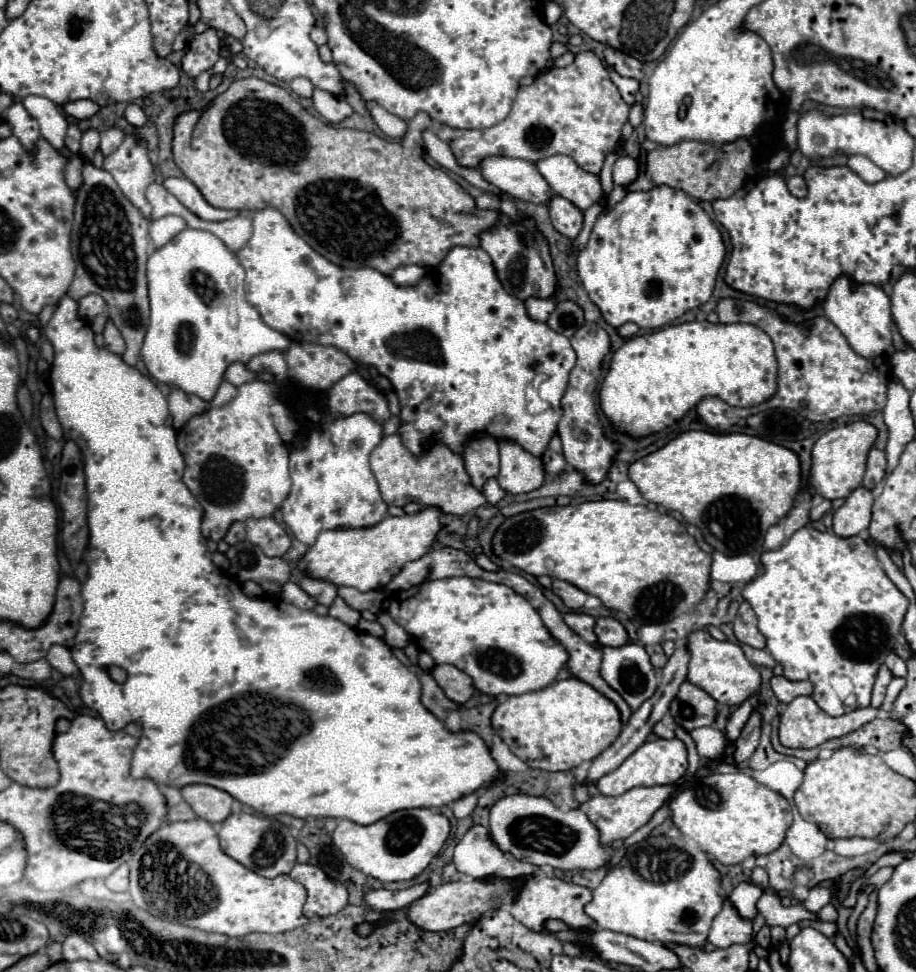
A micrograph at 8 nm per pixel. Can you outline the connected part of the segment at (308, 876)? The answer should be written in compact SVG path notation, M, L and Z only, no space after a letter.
M295 864L289 874L295 882L301 882L307 890L307 902L303 914L307 916L307 924L319 918L327 918L337 914L347 906L347 888L331 882L325 872L311 864Z

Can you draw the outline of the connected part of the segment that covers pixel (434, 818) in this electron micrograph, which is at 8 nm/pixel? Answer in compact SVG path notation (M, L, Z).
M429 808L399 810L375 824L359 826L351 820L341 820L333 832L333 844L343 852L345 860L367 876L387 882L413 880L437 856L449 836L449 820Z

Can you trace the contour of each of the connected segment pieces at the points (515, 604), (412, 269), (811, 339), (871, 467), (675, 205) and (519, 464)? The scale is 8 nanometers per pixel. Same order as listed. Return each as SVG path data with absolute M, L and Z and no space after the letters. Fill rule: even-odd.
M461 576L461 578L455 578L455 580L431 580L427 584L421 584L419 588L411 588L407 592L399 592L391 602L389 602L389 608L387 612L391 614L391 618L417 642L417 646L421 650L425 650L433 660L435 664L453 664L457 666L459 670L467 672L473 680L475 680L475 686L477 690L489 694L489 696L497 696L497 694L525 694L525 692L533 692L533 690L541 690L545 686L549 686L555 676L559 674L559 670L565 666L567 662L567 650L547 632L547 628L543 626L543 622L539 620L539 614L535 612L535 608L519 594L511 592L511 588L503 586L503 584L495 584L495 582L487 582L487 580L475 580L475 578L467 578L467 576Z
M399 266L391 278L397 286L413 286L417 284L421 278L425 276L425 268L423 266Z
M723 298L717 304L717 314L719 314L719 322L721 324L733 324L733 322L749 322L759 326L761 330L765 330L769 334L769 338L775 344L775 352L777 352L777 362L779 362L779 390L777 394L767 400L765 404L759 404L755 408L733 408L729 404L725 404L719 398L705 398L703 402L697 404L697 416L713 430L717 432L725 432L729 430L733 424L737 424L741 418L747 418L751 414L763 412L767 408L791 408L795 412L799 412L803 418L811 420L811 422L825 422L825 420L835 420L839 416L871 416L873 412L881 412L885 408L887 402L887 384L889 384L889 372L887 368L879 366L875 360L863 358L859 354L855 354L851 350L851 346L847 344L845 336L839 332L839 328L829 322L825 316L817 316L813 320L807 320L803 324L793 324L787 322L787 318L779 316L775 310L759 306L751 300L735 300L735 298Z
M871 448L869 456L867 456L867 472L865 472L865 478L863 478L863 486L873 490L883 480L885 468L887 468L885 452L877 450L877 448Z
M659 186L649 192L627 192L617 206L599 214L587 246L579 252L577 272L585 292L613 328L619 328L625 322L635 322L643 330L653 330L673 322L711 298L725 252L723 236L707 212L683 190Z
M499 440L499 454L503 456L501 456L501 470L497 474L497 482L505 492L525 494L539 488L545 482L541 460L525 452L517 442Z

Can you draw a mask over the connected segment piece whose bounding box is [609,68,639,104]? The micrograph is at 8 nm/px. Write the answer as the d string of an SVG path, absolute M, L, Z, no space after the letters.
M609 68L609 76L611 76L613 84L619 88L623 100L625 100L627 104L635 104L635 92L639 90L639 82L633 80L633 78L625 78L625 76L617 74L613 68Z

